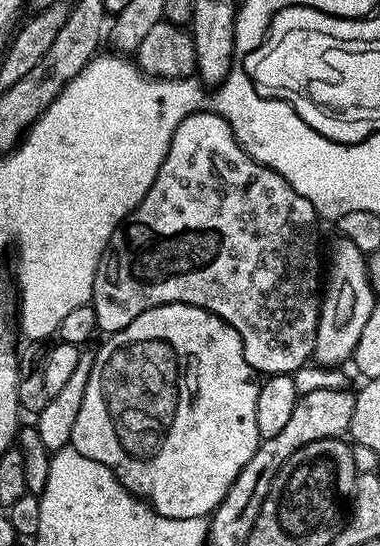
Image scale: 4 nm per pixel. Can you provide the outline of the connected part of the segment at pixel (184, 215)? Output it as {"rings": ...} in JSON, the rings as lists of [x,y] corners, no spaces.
{"rings":[[[204,108],[197,114],[185,116],[171,136],[171,143],[167,148],[167,155],[161,164],[149,192],[136,204],[135,209],[123,219],[115,228],[115,233],[107,241],[107,249],[103,252],[103,259],[99,261],[97,276],[93,284],[90,305],[95,308],[97,327],[104,330],[104,335],[115,334],[121,328],[133,324],[141,312],[154,306],[164,306],[180,302],[193,304],[213,312],[217,317],[225,319],[241,336],[245,360],[252,370],[263,376],[272,374],[294,375],[295,371],[308,365],[309,359],[315,353],[315,337],[319,323],[319,304],[321,301],[321,254],[319,258],[319,234],[315,231],[317,215],[313,204],[305,200],[285,179],[275,170],[263,166],[253,160],[243,150],[243,145],[235,138],[230,124],[220,114]]]}

